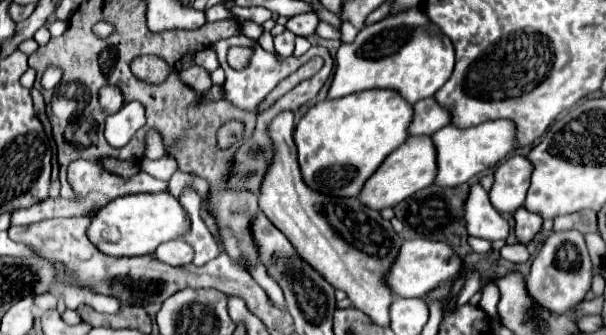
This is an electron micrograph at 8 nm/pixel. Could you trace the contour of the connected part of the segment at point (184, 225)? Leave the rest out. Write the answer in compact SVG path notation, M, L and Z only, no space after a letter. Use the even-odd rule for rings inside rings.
M136 193L112 199L104 205L88 227L90 241L104 253L114 257L134 257L134 255L152 255L160 243L186 237L190 231L190 215L182 203L164 193Z

